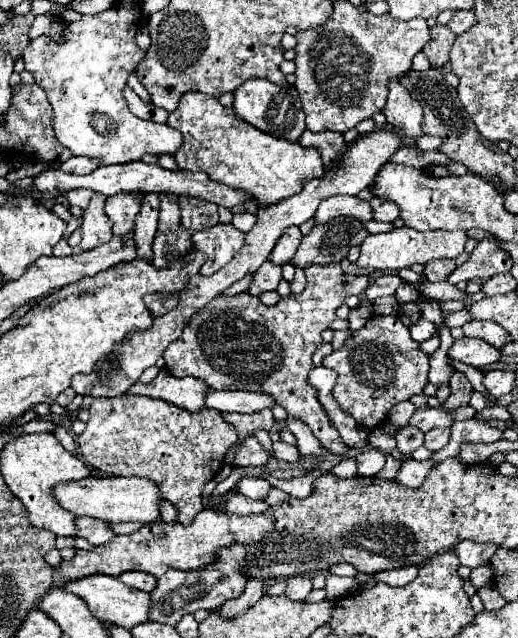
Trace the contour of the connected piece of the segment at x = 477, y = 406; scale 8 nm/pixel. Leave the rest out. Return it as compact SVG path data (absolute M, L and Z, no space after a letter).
M473 391L469 405L471 405L475 411L481 411L481 409L485 409L485 407L487 407L487 403L489 403L489 401L491 401L493 405L497 405L497 399L495 397L485 395L485 393L477 393L477 391Z

